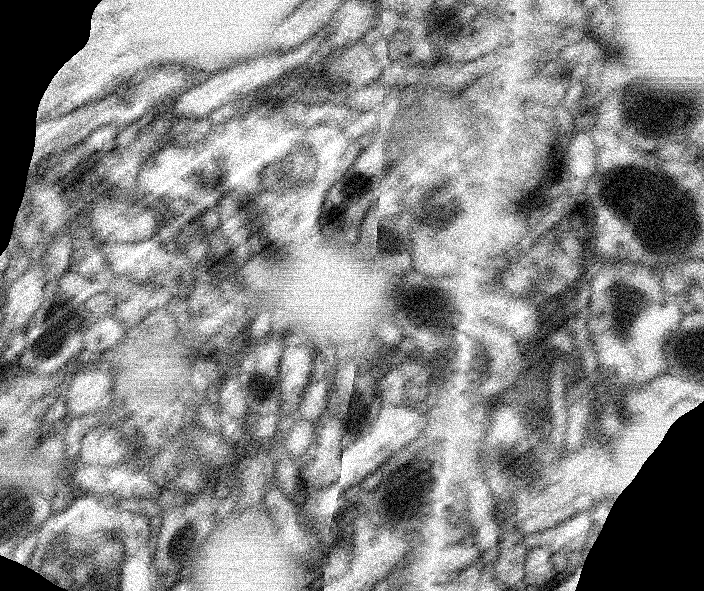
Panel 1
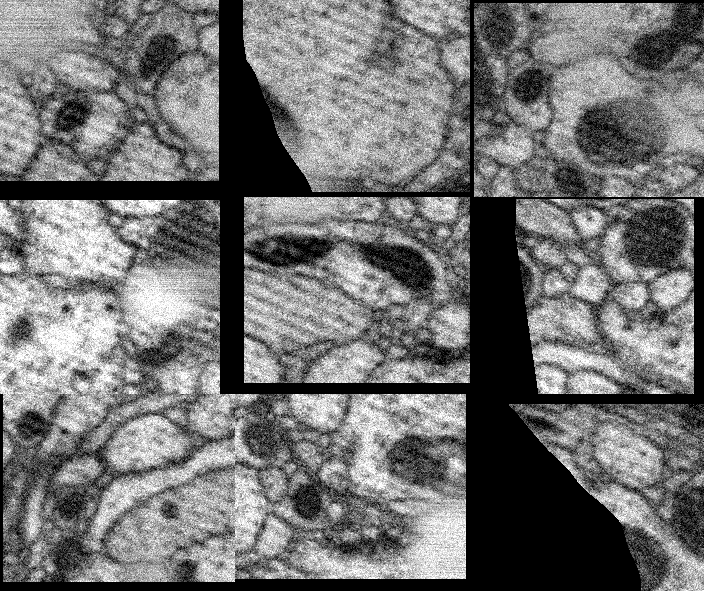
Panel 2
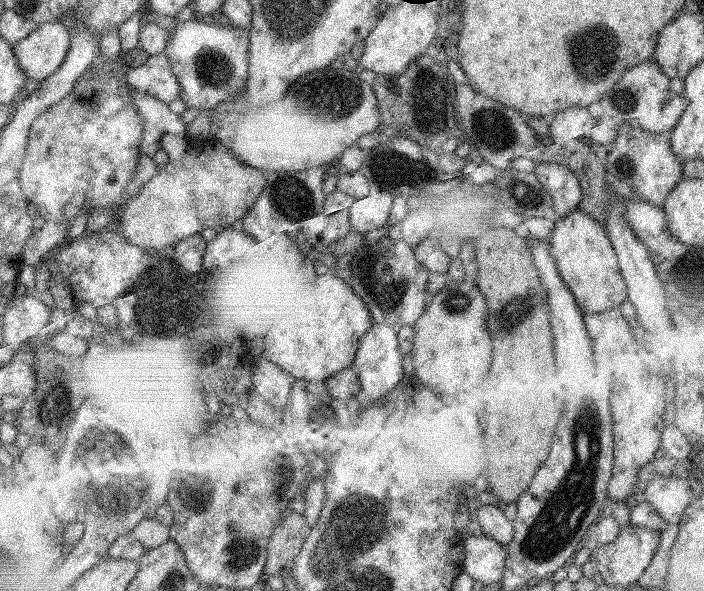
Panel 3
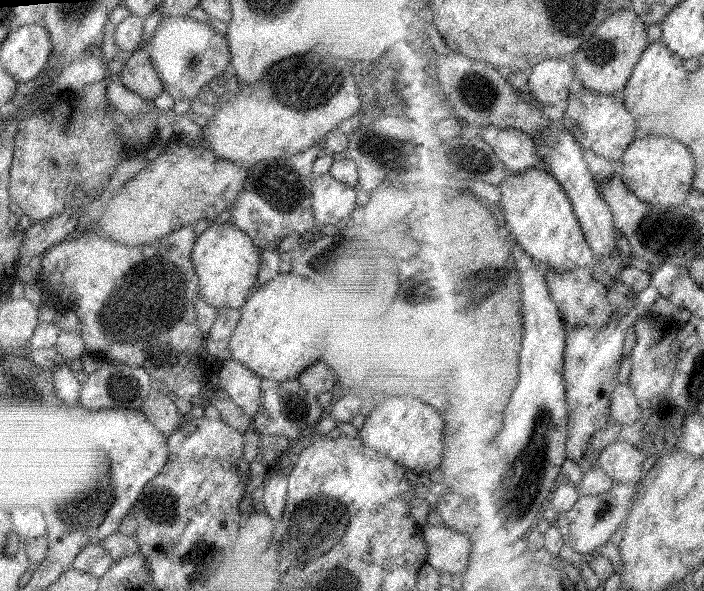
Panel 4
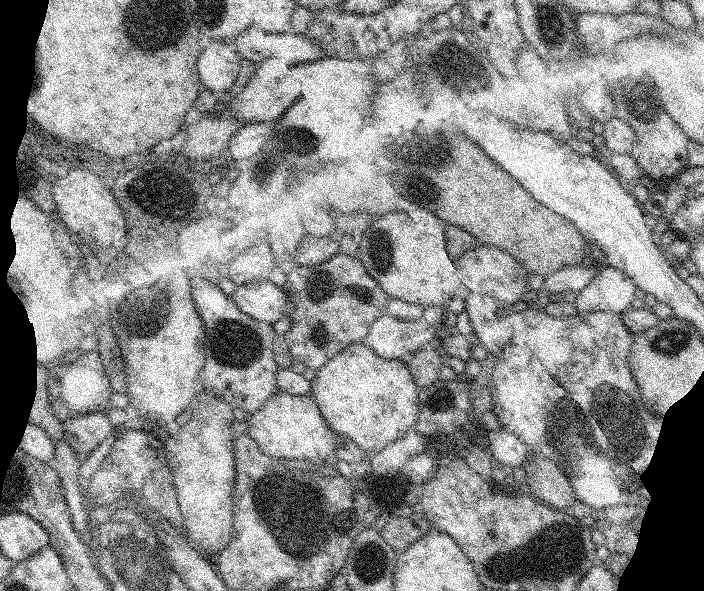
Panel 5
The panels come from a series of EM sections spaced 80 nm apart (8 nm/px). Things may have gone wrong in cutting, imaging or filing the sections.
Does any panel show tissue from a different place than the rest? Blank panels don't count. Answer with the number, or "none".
1

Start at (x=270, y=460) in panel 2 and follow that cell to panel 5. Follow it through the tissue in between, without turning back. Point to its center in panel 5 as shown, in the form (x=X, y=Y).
(x=392, y=337)

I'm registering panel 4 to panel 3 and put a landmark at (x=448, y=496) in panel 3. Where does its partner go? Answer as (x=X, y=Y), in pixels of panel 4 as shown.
(x=412, y=491)

